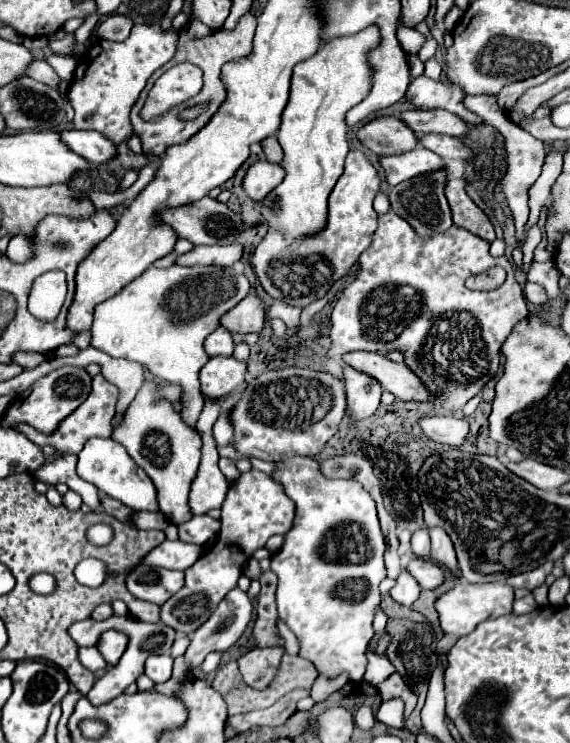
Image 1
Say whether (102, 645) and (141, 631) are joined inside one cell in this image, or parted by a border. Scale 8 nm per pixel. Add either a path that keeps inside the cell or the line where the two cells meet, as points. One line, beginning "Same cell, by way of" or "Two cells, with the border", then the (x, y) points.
Two cells, with the border (109, 666), (117, 664), (127, 649), (129, 639), (127, 633), (123, 632)

